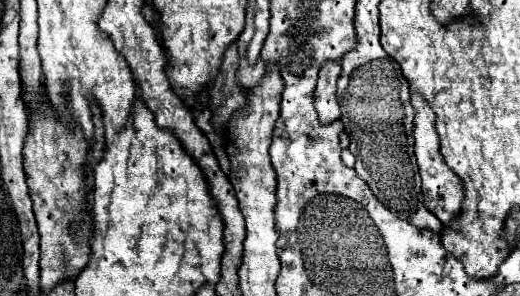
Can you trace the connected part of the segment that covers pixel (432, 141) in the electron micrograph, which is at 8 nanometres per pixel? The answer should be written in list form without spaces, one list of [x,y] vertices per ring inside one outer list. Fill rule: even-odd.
[[[414,93],[412,95],[412,107],[416,111],[414,133],[412,133],[414,135],[414,155],[416,155],[420,177],[422,177],[424,205],[442,223],[450,223],[458,215],[458,209],[462,205],[462,181],[458,179],[458,175],[454,175],[454,171],[450,171],[446,167],[446,163],[440,155],[440,139],[438,139],[436,129],[434,129],[434,113],[432,113],[430,105],[426,101],[422,101],[422,97],[418,97],[418,93]]]

